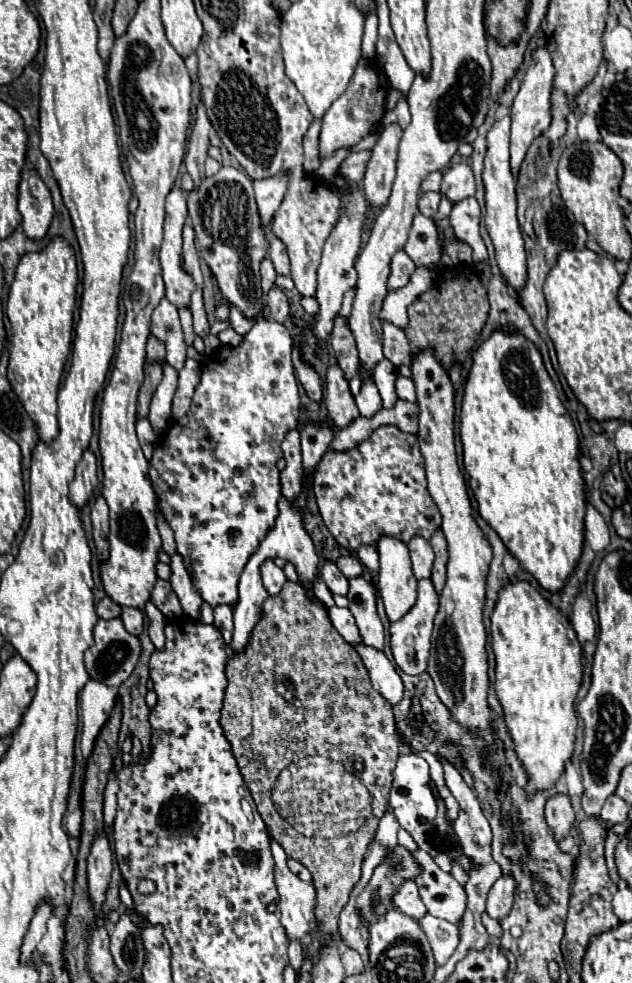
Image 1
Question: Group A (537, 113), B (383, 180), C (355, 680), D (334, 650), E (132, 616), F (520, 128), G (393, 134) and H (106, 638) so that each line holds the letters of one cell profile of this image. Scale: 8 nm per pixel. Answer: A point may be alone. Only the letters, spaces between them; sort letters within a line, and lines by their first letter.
A F
B G
C D
E
H

